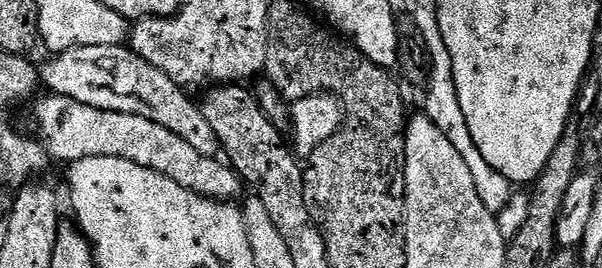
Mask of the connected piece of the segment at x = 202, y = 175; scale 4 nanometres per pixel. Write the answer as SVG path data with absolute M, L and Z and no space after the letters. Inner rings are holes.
M45 96L33 107L32 117L40 132L38 140L53 162L71 163L87 157L117 157L138 163L138 167L158 171L166 175L166 179L174 179L182 187L212 201L232 203L237 200L236 196L241 196L242 180L230 164L199 153L195 144L184 142L161 124L141 115L99 110L68 97Z

